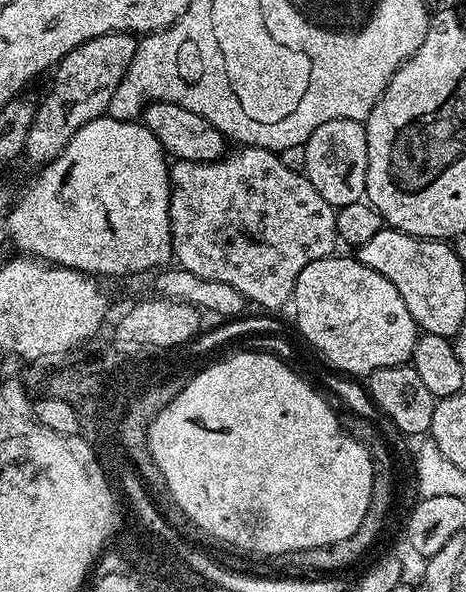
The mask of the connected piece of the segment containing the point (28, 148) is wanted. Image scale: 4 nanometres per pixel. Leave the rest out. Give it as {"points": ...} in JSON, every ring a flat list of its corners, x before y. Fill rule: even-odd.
{"points":[[111,31,102,37,94,37,78,45,73,51,66,53,66,57,60,59,51,72,52,84,49,85,44,100,39,100,36,116,30,125,30,133,26,133,23,154,25,160,29,159,30,162,36,163,35,165,49,163,58,153,62,153,62,149,66,149,70,137,74,137,74,133,78,133,82,125,101,118,107,112,110,97,118,89,124,74,128,72,130,61,134,61,137,42,135,34,126,31]]}

